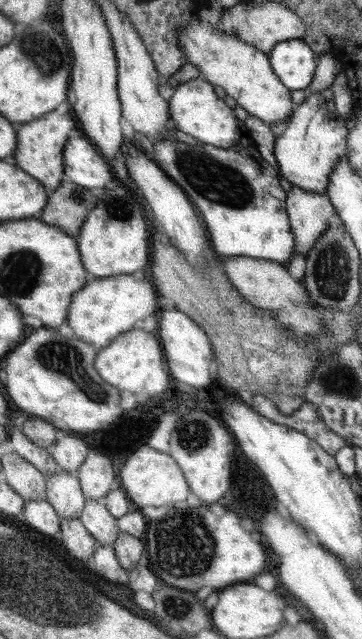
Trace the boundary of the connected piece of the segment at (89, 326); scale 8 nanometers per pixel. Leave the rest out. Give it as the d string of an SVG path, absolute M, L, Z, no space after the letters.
M112 276L89 282L74 294L68 308L68 326L80 340L93 344L98 350L107 347L125 332L134 329L139 320L156 312L156 291L148 278L136 280L134 276Z

